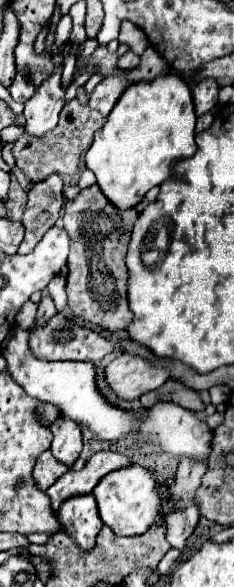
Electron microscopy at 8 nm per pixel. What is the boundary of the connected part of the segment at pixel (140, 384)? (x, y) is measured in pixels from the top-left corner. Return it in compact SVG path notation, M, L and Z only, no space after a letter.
M119 353L107 367L105 379L113 393L123 401L139 399L143 393L159 389L169 379L169 369L155 367L141 357Z

